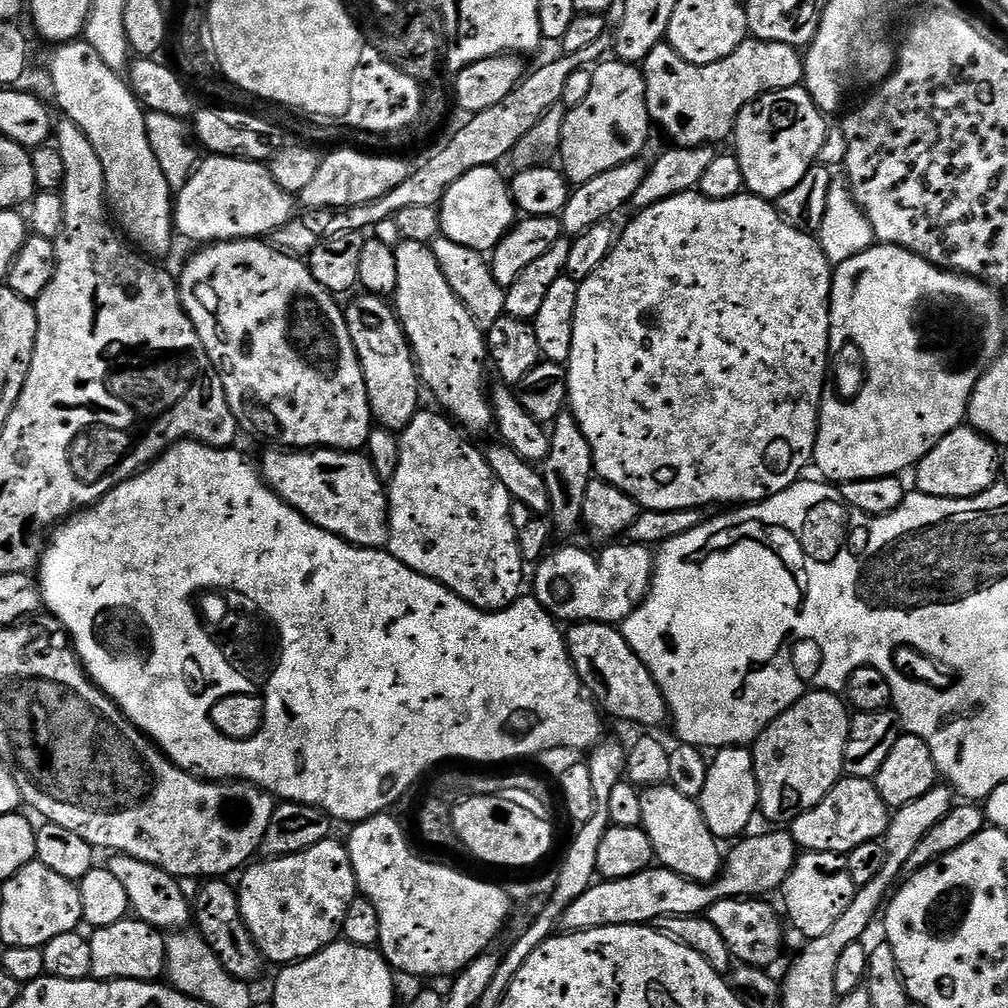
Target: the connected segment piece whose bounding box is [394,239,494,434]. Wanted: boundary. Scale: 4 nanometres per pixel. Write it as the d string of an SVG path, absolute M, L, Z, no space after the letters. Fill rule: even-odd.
M401 239L395 247L398 286L394 297L396 315L412 345L412 355L423 387L432 391L439 407L465 433L484 432L493 427L489 385L484 385L488 360L485 329L476 324L470 310L451 289L433 249L422 241Z

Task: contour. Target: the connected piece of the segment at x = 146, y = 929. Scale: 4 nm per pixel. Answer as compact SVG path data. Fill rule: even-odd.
M125 918L114 922L114 926L97 928L88 936L91 979L159 981L166 972L165 943L166 936L161 929L151 928L135 918Z

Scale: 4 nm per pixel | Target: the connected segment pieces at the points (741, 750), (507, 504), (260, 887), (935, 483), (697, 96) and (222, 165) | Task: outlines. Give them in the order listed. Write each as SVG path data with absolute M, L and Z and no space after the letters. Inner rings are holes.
M747 747L722 748L711 757L708 773L698 803L706 826L716 835L717 841L735 841L749 831L752 819L757 819L760 806L758 778L754 770L754 758ZM736 836L736 837L735 837Z
M427 410L417 412L414 419L404 427L403 432L399 433L400 457L398 458L398 470L392 475L390 487L387 489L388 542L386 548L394 558L398 558L398 562L410 566L410 570L414 570L434 582L446 586L454 594L458 594L458 598L470 602L475 608L482 608L485 612L498 612L501 608L509 608L514 601L519 600L522 595L520 587L523 584L525 587L526 584L526 576L524 580L526 562L518 550L518 542L512 525L512 505L514 501L512 495L506 490L506 486L502 486L502 482L494 474L494 470L490 470L487 455L483 451L479 452L470 441L464 440L468 439L465 433L447 415L441 414L439 411L436 412L427 412Z
M329 838L298 854L261 861L261 864L253 863L243 869L238 895L242 918L265 961L272 963L273 960L276 966L287 966L318 954L328 944L337 943L346 922L346 910L350 910L350 902L358 898L356 875L347 847L341 841L339 844L336 838Z
M971 426L950 430L920 459L914 469L915 491L934 498L961 500L990 490L1001 479L1001 449Z
M749 38L730 54L730 58L722 58L722 62L714 62L706 66L698 66L686 62L666 42L661 42L652 53L644 59L642 65L646 82L646 98L648 99L648 115L651 123L656 124L672 139L673 145L682 148L703 148L716 146L719 140L733 135L738 114L753 100L768 92L777 92L783 88L798 88L804 82L804 56L801 49L786 46L782 42L766 42Z
M213 156L208 160L201 159L192 170L188 181L175 193L172 218L174 228L196 246L221 244L223 240L255 240L271 237L273 232L286 226L297 215L297 201L293 193L282 190L278 182L274 182L271 171L264 164L253 160L244 160L240 156Z

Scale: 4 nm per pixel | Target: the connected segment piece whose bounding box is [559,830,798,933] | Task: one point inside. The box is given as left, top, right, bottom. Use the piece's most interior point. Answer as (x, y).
(758, 865)

